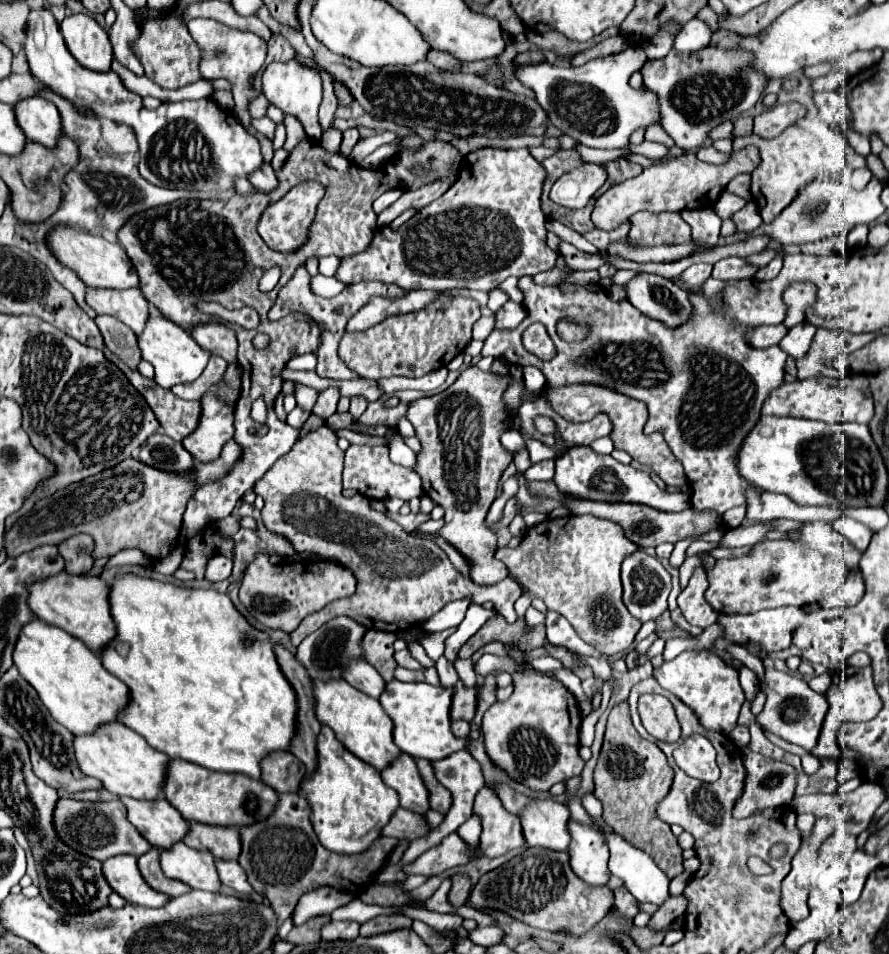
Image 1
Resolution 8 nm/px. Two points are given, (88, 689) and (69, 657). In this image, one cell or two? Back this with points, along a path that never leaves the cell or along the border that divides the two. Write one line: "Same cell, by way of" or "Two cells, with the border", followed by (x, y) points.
Same cell, by way of (74, 673)

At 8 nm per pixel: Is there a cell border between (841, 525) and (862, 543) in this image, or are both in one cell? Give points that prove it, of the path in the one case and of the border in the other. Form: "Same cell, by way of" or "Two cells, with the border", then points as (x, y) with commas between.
Same cell, by way of (858, 532)

